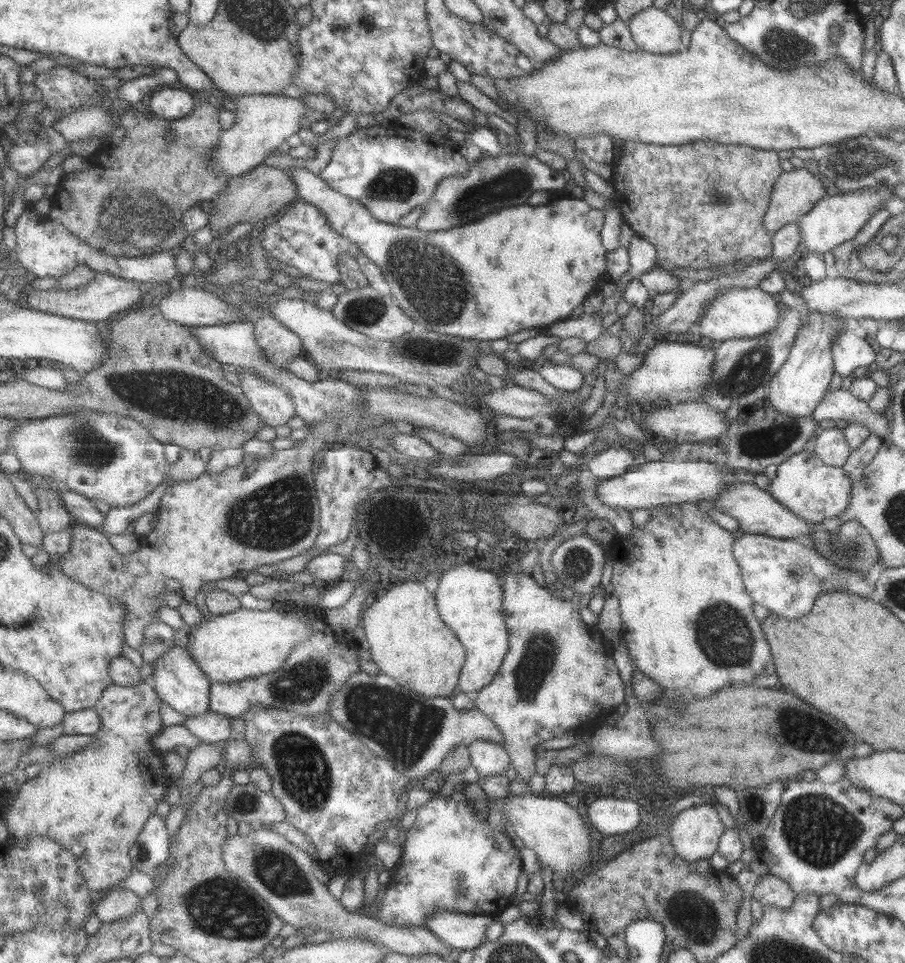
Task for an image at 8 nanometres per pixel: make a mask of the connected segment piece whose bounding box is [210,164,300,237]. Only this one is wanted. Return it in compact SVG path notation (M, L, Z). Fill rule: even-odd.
M263 164L248 174L230 178L228 190L219 199L213 201L216 214L210 215L210 226L214 229L213 232L221 237L239 223L249 221L255 224L266 217L282 213L295 200L299 199L298 185L294 182L294 176L289 168L280 170L275 166Z

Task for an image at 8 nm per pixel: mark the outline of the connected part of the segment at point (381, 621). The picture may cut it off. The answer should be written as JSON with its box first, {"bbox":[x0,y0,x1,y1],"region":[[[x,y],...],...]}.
{"bbox":[362,579,467,696],"region":[[[421,579],[379,592],[375,602],[364,612],[362,625],[371,643],[374,662],[383,674],[422,696],[454,696],[459,691],[467,649],[441,618],[437,597]]]}

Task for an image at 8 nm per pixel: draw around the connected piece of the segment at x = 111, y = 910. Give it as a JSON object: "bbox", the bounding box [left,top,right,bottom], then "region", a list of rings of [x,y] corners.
{"bbox":[96,886,143,923],"region":[[[117,886],[108,892],[101,902],[97,903],[96,916],[102,923],[129,918],[143,904],[141,898],[142,896],[132,890]]]}

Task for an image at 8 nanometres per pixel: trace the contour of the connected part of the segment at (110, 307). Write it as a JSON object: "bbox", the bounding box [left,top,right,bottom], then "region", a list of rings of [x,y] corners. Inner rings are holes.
{"bbox":[27,272,143,323],"region":[[[98,272],[97,277],[89,284],[73,290],[35,289],[27,297],[27,306],[40,312],[97,323],[109,320],[119,312],[131,311],[137,307],[141,298],[143,298],[143,291],[137,281],[128,281],[123,277],[113,276],[109,272]]]}

